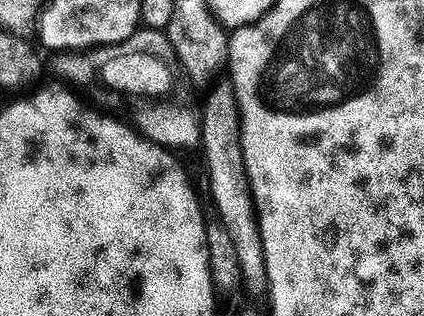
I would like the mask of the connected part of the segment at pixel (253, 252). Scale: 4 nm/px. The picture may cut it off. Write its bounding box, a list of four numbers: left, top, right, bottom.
[198,79,267,281]

